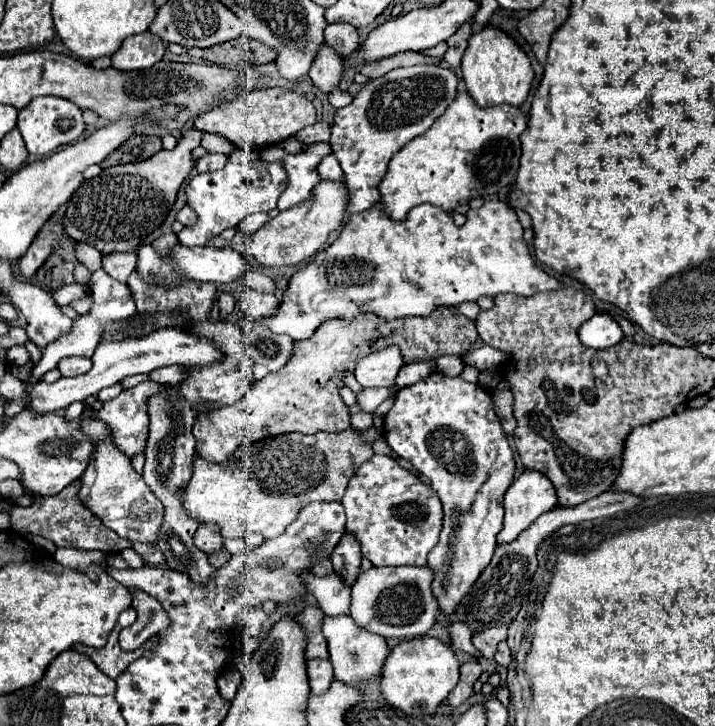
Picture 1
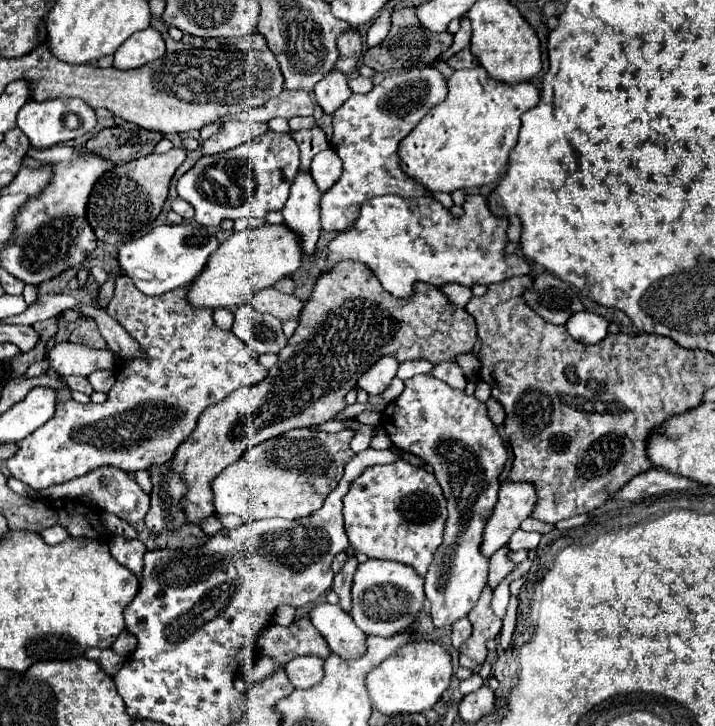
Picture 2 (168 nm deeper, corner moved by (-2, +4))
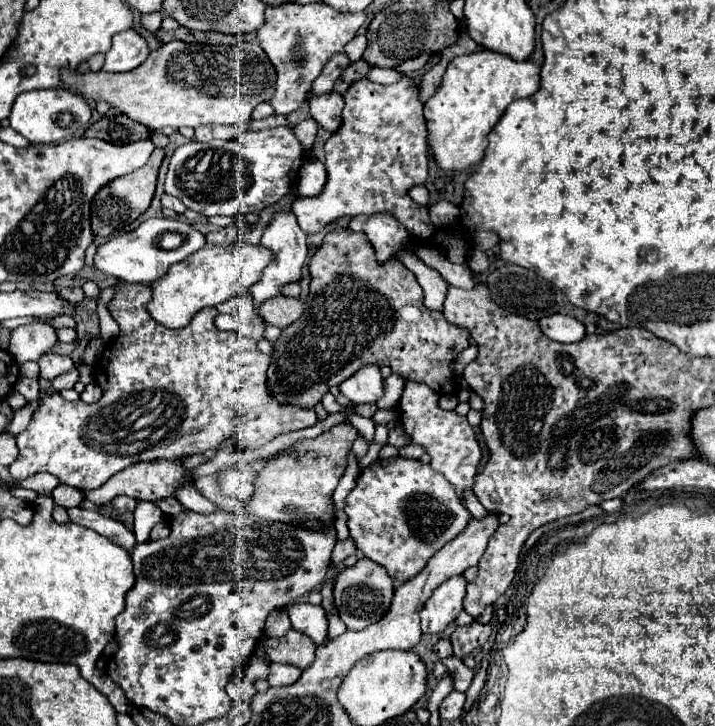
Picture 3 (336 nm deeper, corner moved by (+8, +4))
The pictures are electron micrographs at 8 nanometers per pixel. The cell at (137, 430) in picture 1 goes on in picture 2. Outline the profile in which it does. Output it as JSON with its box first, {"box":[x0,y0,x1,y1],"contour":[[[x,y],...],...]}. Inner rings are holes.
{"box":[6,275,268,489],"contour":[[[118,275],[116,291],[106,311],[140,343],[140,347],[148,353],[148,361],[124,361],[118,369],[116,383],[102,405],[80,405],[72,399],[58,403],[54,417],[38,427],[32,435],[18,441],[18,453],[6,459],[6,467],[12,477],[20,479],[32,489],[46,489],[50,485],[82,477],[102,465],[136,473],[138,469],[148,469],[154,463],[166,463],[172,459],[178,445],[194,431],[196,421],[206,407],[220,403],[232,391],[256,385],[266,377],[268,371],[258,363],[258,355],[232,331],[218,329],[214,325],[210,307],[192,307],[188,303],[188,291],[190,287],[180,287],[158,297],[148,297],[136,291],[128,275]]]}

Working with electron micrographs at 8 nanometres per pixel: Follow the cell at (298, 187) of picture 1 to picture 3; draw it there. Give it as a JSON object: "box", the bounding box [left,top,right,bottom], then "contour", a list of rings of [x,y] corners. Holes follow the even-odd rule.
{"box":[250,213,308,313],"contour":[[[276,213],[272,217],[272,221],[268,223],[264,235],[262,235],[262,241],[260,241],[262,247],[270,249],[274,259],[272,263],[264,269],[262,277],[258,283],[254,283],[254,287],[250,287],[250,293],[252,293],[252,299],[254,299],[254,313],[260,311],[262,303],[272,299],[272,297],[278,297],[282,295],[282,287],[290,285],[290,283],[296,283],[300,281],[302,277],[302,267],[304,267],[304,261],[306,261],[306,255],[308,255],[308,247],[306,247],[306,233],[298,227],[296,223],[296,217],[294,213]]]}

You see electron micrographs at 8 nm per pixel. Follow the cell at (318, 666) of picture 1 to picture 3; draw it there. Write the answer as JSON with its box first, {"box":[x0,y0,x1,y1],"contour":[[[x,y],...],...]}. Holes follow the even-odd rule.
{"box":[268,663,300,687],"contour":[[[270,663],[270,675],[268,675],[268,683],[272,687],[284,687],[284,685],[292,685],[294,681],[298,681],[300,677],[300,669],[294,665],[280,665],[280,663]]]}

